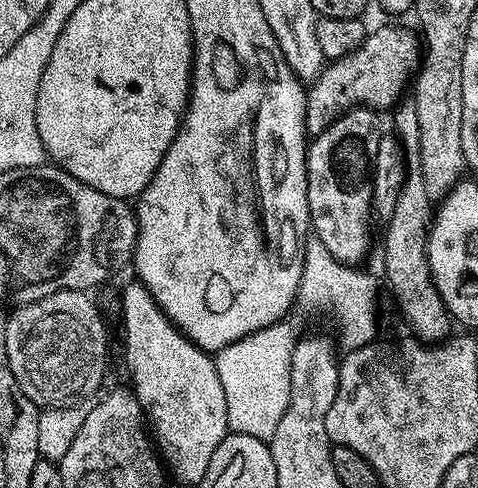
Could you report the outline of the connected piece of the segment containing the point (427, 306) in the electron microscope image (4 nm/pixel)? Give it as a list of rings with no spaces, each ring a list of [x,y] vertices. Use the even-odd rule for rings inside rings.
[[[406,100],[395,105],[392,113],[392,130],[402,145],[403,154],[406,155],[406,179],[400,188],[400,194],[396,196],[396,208],[392,208],[390,217],[384,222],[386,235],[382,238],[382,266],[386,269],[386,282],[390,285],[391,294],[398,301],[407,324],[414,329],[411,330],[413,337],[427,344],[437,344],[451,333],[452,319],[444,300],[436,292],[436,284],[428,268],[426,238],[430,235],[432,200],[428,196],[428,188],[420,172],[420,123],[413,101]]]

